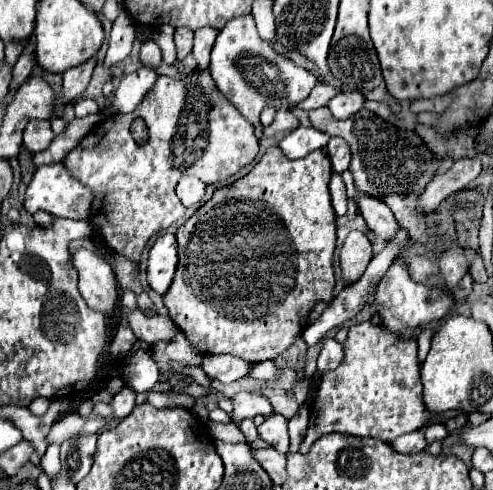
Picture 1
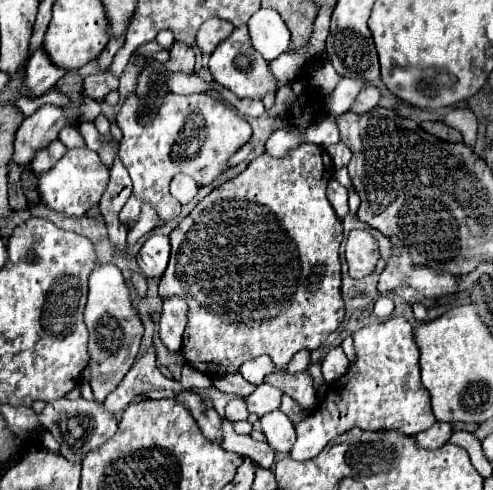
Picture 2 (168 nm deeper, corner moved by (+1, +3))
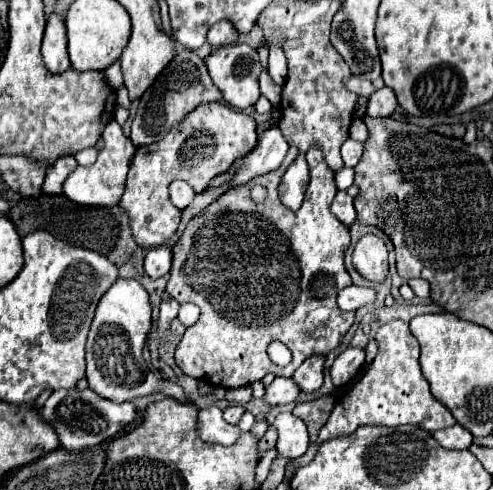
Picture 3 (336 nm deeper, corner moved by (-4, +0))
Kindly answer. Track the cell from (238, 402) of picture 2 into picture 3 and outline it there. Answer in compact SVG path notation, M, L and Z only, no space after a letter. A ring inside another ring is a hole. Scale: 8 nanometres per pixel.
M229 405L229 407L225 409L225 415L223 415L223 417L225 417L225 421L227 421L227 423L237 425L243 413L245 413L245 407L243 407L243 405Z

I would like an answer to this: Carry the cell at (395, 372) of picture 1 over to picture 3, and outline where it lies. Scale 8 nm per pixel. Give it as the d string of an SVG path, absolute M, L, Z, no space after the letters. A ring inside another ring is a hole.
M399 319L385 323L377 331L375 341L379 345L377 357L373 359L373 363L369 365L365 375L359 379L359 383L353 389L349 389L335 403L327 423L319 431L317 441L309 445L305 455L291 461L293 473L299 467L307 465L315 457L315 453L319 451L317 447L321 447L321 443L325 443L327 439L351 435L361 425L383 425L383 427L417 425L429 433L435 433L435 431L451 427L455 423L449 409L443 403L439 403L429 391L429 383L423 377L421 367L419 367L419 343L411 335L409 325L405 321L399 321Z

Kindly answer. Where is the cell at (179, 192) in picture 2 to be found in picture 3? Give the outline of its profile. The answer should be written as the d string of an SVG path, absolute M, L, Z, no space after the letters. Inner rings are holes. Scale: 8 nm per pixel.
M173 181L169 185L169 195L171 195L171 201L173 201L175 207L185 209L193 201L195 191L193 191L193 187L187 181Z

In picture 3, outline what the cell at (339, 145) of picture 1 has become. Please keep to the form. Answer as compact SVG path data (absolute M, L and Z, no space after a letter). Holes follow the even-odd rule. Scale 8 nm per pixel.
M347 139L341 147L341 155L343 155L343 163L347 167L355 167L359 157L361 157L361 151L363 151L363 143L361 141L353 141L353 139Z

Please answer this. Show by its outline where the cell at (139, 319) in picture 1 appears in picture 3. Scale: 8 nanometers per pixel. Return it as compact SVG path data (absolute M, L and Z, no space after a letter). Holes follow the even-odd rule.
M181 303L181 305L179 305L177 319L179 319L185 327L191 327L191 325L199 319L199 307L193 305L193 303Z

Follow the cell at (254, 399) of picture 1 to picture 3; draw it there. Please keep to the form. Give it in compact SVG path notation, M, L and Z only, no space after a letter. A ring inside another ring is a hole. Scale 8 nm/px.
M275 377L275 381L265 387L265 397L263 401L269 405L269 407L281 407L281 405L291 405L295 403L299 395L299 387L291 381L291 379L285 379L285 377Z

